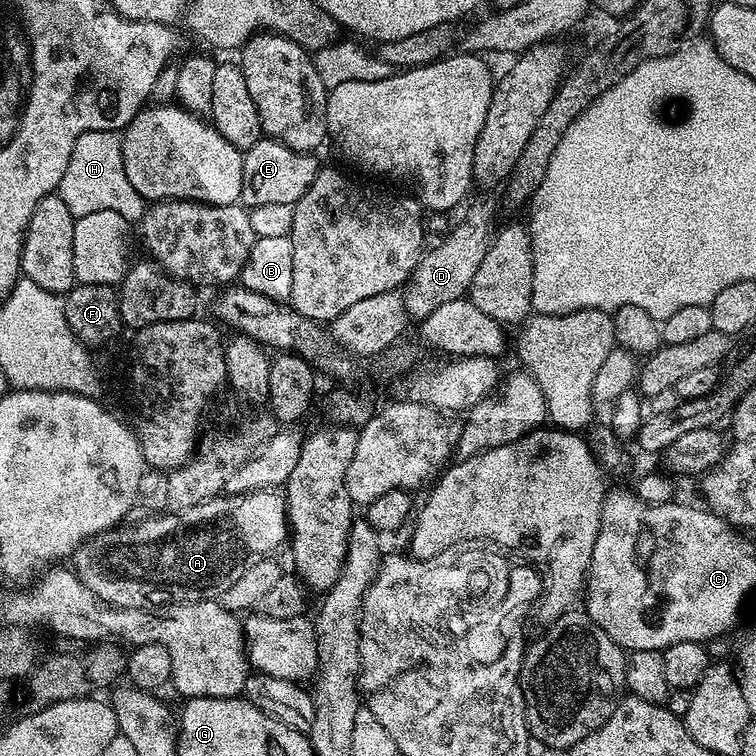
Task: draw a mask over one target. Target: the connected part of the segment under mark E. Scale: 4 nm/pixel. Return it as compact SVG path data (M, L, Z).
M260 139L257 144L250 146L244 152L239 203L249 209L276 204L295 206L302 198L302 194L310 190L314 178L320 172L322 164L321 161L316 161L316 158L310 152L290 150L290 146L277 140Z

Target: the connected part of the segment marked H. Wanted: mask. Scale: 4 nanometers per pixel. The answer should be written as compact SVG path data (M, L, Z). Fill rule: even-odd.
M87 132L77 138L70 162L66 162L66 174L62 174L58 195L66 206L70 206L70 214L74 217L114 210L129 222L136 222L146 207L146 201L137 194L134 186L130 186L130 178L126 178L124 146L121 137L114 132Z

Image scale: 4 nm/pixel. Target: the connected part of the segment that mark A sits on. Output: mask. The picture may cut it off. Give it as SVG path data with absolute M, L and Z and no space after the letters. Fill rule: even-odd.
M267 488L258 490L257 492L247 492L241 496L231 494L221 494L215 496L213 500L202 502L198 506L190 506L179 510L168 510L165 516L152 516L149 520L140 520L136 524L136 528L124 528L125 526L117 526L109 530L109 532L99 532L93 536L91 540L84 541L74 553L74 571L80 583L86 586L86 590L90 591L98 597L102 602L111 604L114 608L165 608L167 604L189 604L190 602L202 602L203 600L216 600L226 590L230 590L230 586L234 586L234 582L238 582L238 578L242 578L242 574L246 574L246 570L250 570L250 566L254 566L254 562L262 562L269 559L280 547L285 547L286 541L290 536L288 527L288 502L285 493L280 490L269 491Z

